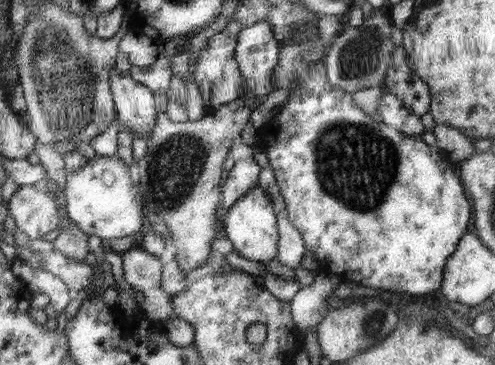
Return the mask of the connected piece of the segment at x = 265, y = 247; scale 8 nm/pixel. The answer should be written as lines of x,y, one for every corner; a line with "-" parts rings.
260,185
246,191
244,196
236,199
234,205
228,209
224,223
224,236
232,241
234,249
250,261
263,264
278,256
279,230
278,213
275,211
274,201
268,195
267,189

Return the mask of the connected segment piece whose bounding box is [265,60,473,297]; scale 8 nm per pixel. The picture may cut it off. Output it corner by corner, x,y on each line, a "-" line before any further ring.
322,60
309,66
309,72
304,75
302,86
294,88
292,96
280,106
276,118
280,122
278,122
275,140
272,144
266,145
268,150
265,154
272,171
274,171
274,177
278,181
278,188
285,200
289,219
302,234
305,248
314,252
320,270
325,271
328,275
331,272
340,274
346,280
352,280
352,282
358,282
358,284
370,286
370,288
381,288
412,295
433,295
434,297
439,295
440,285
444,278
444,267
448,258
454,254
458,240
468,232
473,206
470,206
470,202
464,194
465,186
462,186
462,178
456,176
454,166
440,156
436,146
428,145
420,135
408,136
407,133
400,132
398,128
394,128
394,126
364,112
350,92
346,92
331,83
327,76
326,65

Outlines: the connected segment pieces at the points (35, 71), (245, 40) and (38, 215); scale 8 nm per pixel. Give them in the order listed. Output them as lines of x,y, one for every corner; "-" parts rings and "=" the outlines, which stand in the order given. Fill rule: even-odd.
52,1
44,2
40,6
40,10
28,18
28,22
24,27
23,36
16,42
16,50
14,50
14,59
16,59
16,64
18,64
15,69
18,70
18,76
20,76
19,85
23,90
28,116
30,116
33,128
40,133
40,135
37,135
38,144
43,143
54,149
56,144
70,144
70,142
72,144
78,144
78,142
90,141
92,138
96,138
98,134
102,134
108,128
110,122
116,118
114,92
112,92
111,88
111,72
115,70
116,56
118,56
120,39
122,39
122,30
111,39
91,36
85,29
81,16
78,16
71,10
62,9
59,4
54,4
=
252,24
240,32
235,56
240,72
248,82
250,92
266,96
272,92
272,72
279,64
279,39
275,37
272,24
=
19,185
8,200
8,208
16,226
30,241
44,239
63,219
63,212
54,199
35,185

